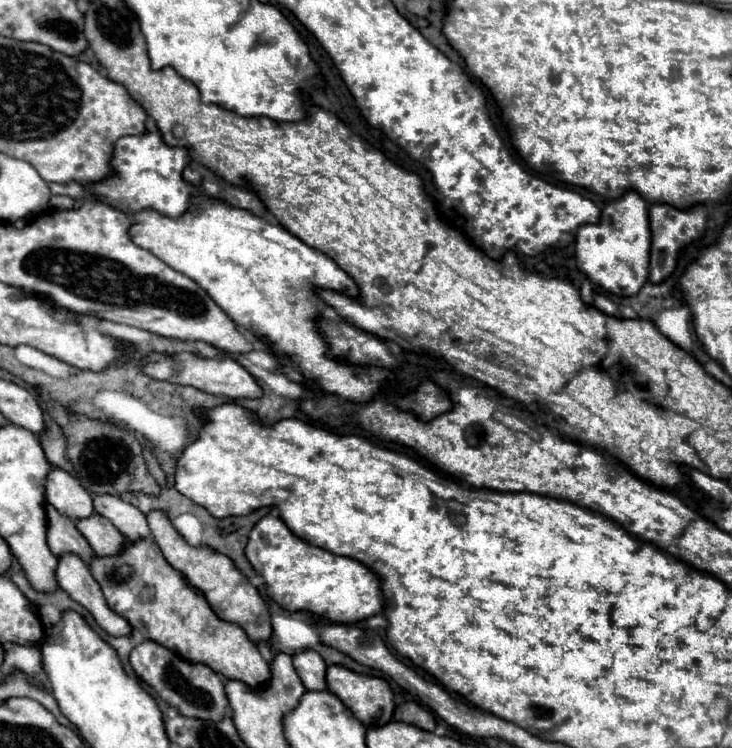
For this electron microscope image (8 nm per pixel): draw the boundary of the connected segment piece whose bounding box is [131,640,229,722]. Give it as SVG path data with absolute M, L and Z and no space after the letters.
M147 640L133 648L131 666L143 682L147 682L167 704L177 708L183 716L213 722L219 722L227 716L229 700L225 694L225 682L217 672L213 672L205 664L191 664L173 654L171 650L163 648L161 644Z

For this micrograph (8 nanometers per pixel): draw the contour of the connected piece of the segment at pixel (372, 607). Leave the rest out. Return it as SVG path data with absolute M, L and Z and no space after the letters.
M265 516L255 524L245 556L263 576L267 596L287 612L305 610L333 624L355 624L383 610L379 578L369 568L295 538L277 516Z

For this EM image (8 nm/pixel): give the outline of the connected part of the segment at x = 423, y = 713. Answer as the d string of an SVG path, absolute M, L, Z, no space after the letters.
M407 702L407 704L397 706L393 718L397 722L407 722L407 724L417 726L417 728L427 730L427 732L435 730L435 718L433 718L433 714L425 706L419 706L415 702Z

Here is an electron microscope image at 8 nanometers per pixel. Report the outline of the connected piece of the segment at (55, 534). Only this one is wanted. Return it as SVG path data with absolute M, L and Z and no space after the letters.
M47 504L45 508L47 508L47 544L51 552L55 556L77 554L89 566L95 554L87 544L87 540L83 538L83 534L75 528L71 520L59 516L59 512L51 508L51 504Z

